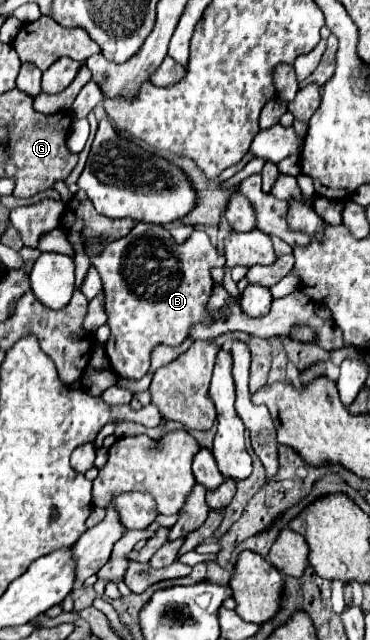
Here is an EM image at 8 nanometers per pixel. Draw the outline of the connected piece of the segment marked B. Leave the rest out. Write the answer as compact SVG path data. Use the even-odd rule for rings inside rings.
M137 223L131 233L123 239L117 239L113 243L107 243L101 251L101 255L93 255L91 265L99 271L103 289L105 289L105 307L109 321L110 337L105 345L107 357L111 361L111 369L125 379L139 381L151 363L151 351L157 345L181 345L187 339L187 333L197 323L211 323L211 315L205 311L207 301L213 291L211 281L211 269L225 265L225 255L219 253L209 237L195 229L193 235L183 243L177 245L169 231L161 225L149 225L149 223Z

